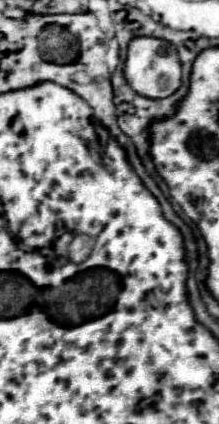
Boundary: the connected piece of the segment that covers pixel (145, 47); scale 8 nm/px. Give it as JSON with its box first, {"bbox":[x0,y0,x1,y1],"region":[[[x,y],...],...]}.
{"bbox":[124,36,182,98],"region":[[[148,36],[132,38],[128,44],[128,54],[124,62],[124,78],[132,90],[136,90],[138,94],[146,98],[170,96],[172,92],[180,88],[180,78],[182,78],[182,68],[178,62],[176,46],[160,38],[148,38]]]}

